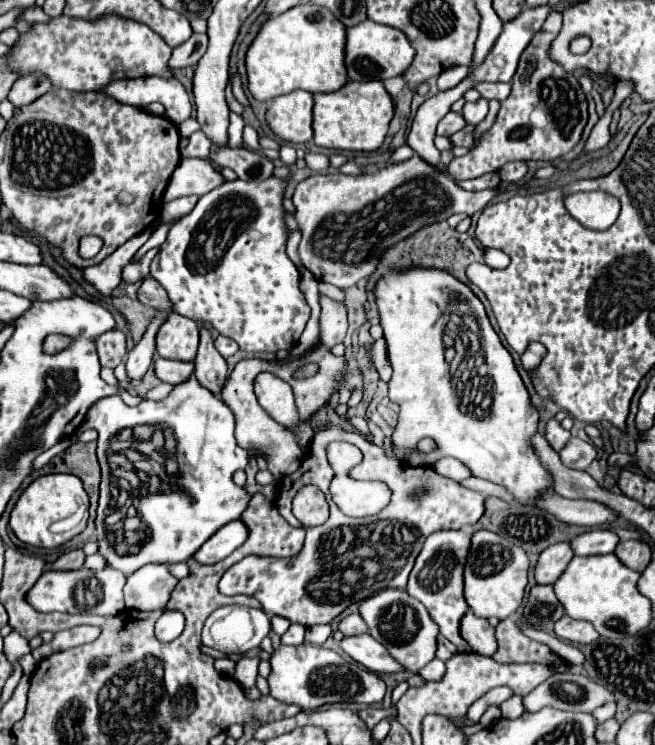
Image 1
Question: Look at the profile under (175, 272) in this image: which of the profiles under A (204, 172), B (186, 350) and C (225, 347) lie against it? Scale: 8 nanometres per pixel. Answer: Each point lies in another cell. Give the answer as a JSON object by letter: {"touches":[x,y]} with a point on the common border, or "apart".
{"A":{"touches":[212,189]},"B":{"touches":[186,316]},"C":{"touches":[232,339]}}

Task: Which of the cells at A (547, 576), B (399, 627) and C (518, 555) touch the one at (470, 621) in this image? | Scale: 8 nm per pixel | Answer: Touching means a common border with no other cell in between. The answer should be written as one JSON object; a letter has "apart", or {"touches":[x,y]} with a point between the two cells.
{"A":"apart","B":"apart","C":{"touches":[476,615]}}

